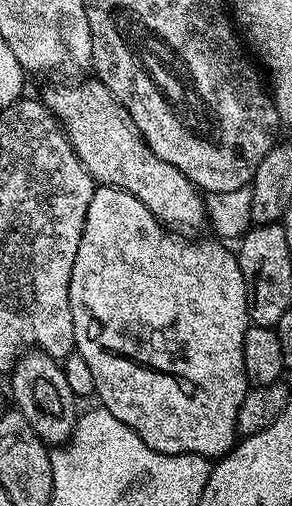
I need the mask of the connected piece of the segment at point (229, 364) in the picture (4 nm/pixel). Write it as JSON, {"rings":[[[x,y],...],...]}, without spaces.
{"rings":[[[97,185],[97,186],[96,186],[96,187],[95,187],[95,189],[93,189],[93,191],[92,191],[92,199],[91,199],[91,200],[90,200],[90,208],[89,208],[89,209],[88,209],[88,211],[87,211],[87,212],[86,212],[86,224],[85,224],[85,225],[84,225],[84,227],[83,227],[83,228],[82,228],[82,240],[81,240],[81,241],[80,241],[80,243],[79,243],[79,244],[78,244],[78,256],[74,256],[74,272],[73,272],[73,273],[72,273],[72,275],[71,275],[71,276],[70,276],[70,304],[71,304],[71,305],[72,305],[72,319],[73,319],[73,320],[74,320],[74,340],[75,340],[75,341],[76,341],[76,348],[75,348],[75,353],[78,353],[78,354],[80,354],[80,355],[81,355],[81,356],[82,356],[82,360],[86,360],[86,365],[88,365],[88,367],[90,367],[90,372],[91,372],[91,374],[92,374],[92,375],[93,375],[93,376],[94,376],[94,384],[95,384],[95,385],[96,385],[96,392],[95,392],[95,397],[96,397],[96,398],[97,398],[97,399],[99,399],[99,398],[100,398],[100,402],[99,402],[99,405],[100,405],[100,406],[101,406],[101,407],[103,407],[103,409],[106,409],[106,410],[109,410],[109,411],[110,411],[110,412],[111,412],[111,413],[112,413],[112,414],[113,414],[113,415],[114,415],[114,416],[118,416],[118,420],[122,420],[122,424],[126,424],[126,425],[127,425],[127,426],[128,426],[128,427],[130,427],[130,428],[131,428],[131,429],[132,429],[132,430],[135,430],[135,431],[136,431],[136,434],[137,434],[137,435],[138,435],[138,436],[139,436],[139,438],[140,438],[140,439],[141,439],[141,440],[142,440],[142,441],[144,441],[144,442],[145,442],[145,443],[146,443],[146,445],[148,445],[148,446],[149,446],[149,447],[150,447],[150,448],[154,448],[154,449],[155,449],[155,450],[156,450],[156,451],[158,451],[158,452],[159,452],[159,453],[160,453],[160,454],[201,454],[201,456],[203,456],[203,458],[207,458],[207,459],[209,459],[209,460],[219,460],[219,459],[221,459],[221,458],[223,458],[223,457],[224,457],[224,455],[225,455],[225,454],[227,454],[227,453],[228,453],[228,451],[229,451],[229,450],[231,450],[231,449],[232,449],[232,447],[233,447],[233,446],[235,446],[235,445],[236,445],[236,443],[237,443],[237,441],[238,441],[238,435],[237,435],[237,433],[236,433],[236,417],[237,417],[237,416],[238,416],[238,408],[239,408],[239,407],[240,407],[240,405],[241,405],[241,404],[242,404],[242,400],[243,400],[243,399],[244,399],[244,397],[245,397],[245,396],[246,396],[246,395],[247,395],[247,394],[248,394],[248,391],[249,391],[249,389],[250,389],[250,383],[249,383],[249,381],[248,381],[248,377],[246,377],[246,376],[245,376],[245,375],[244,375],[244,361],[243,361],[243,360],[242,360],[242,344],[243,344],[243,343],[244,343],[244,340],[243,340],[243,339],[244,339],[244,337],[245,337],[245,336],[246,336],[246,332],[247,332],[247,331],[248,331],[248,327],[249,327],[249,325],[250,325],[250,319],[249,319],[249,316],[248,316],[248,301],[247,301],[247,300],[246,300],[246,280],[242,280],[242,272],[241,272],[241,271],[240,271],[240,264],[239,264],[239,261],[238,261],[238,258],[237,258],[237,255],[236,255],[236,254],[235,254],[235,253],[233,253],[233,251],[232,251],[232,254],[231,254],[231,252],[230,252],[230,251],[228,251],[228,250],[227,250],[227,248],[226,248],[226,247],[224,247],[224,246],[227,246],[227,245],[224,245],[224,244],[218,244],[218,245],[222,245],[222,246],[204,246],[204,247],[202,247],[202,248],[201,248],[201,250],[199,250],[199,248],[198,248],[198,247],[196,247],[196,246],[183,246],[183,244],[182,244],[182,243],[180,243],[180,242],[175,242],[175,240],[174,240],[174,239],[172,239],[172,238],[168,238],[168,237],[172,237],[172,236],[170,236],[170,234],[169,234],[169,231],[168,231],[168,230],[167,230],[167,229],[165,229],[165,227],[164,227],[164,226],[163,226],[163,225],[161,225],[161,223],[159,223],[159,222],[157,222],[157,221],[156,221],[156,217],[154,217],[154,216],[153,216],[153,214],[151,214],[151,213],[150,213],[150,212],[149,212],[149,211],[148,211],[148,210],[147,210],[147,209],[146,209],[146,207],[144,207],[144,205],[143,205],[143,204],[142,204],[142,200],[138,200],[138,199],[137,199],[137,198],[136,198],[136,197],[134,197],[134,196],[133,196],[133,194],[131,194],[131,193],[130,193],[130,192],[126,192],[126,191],[125,191],[125,190],[116,190],[116,189],[114,189],[114,188],[113,188],[113,186],[102,186],[102,185]]]}

